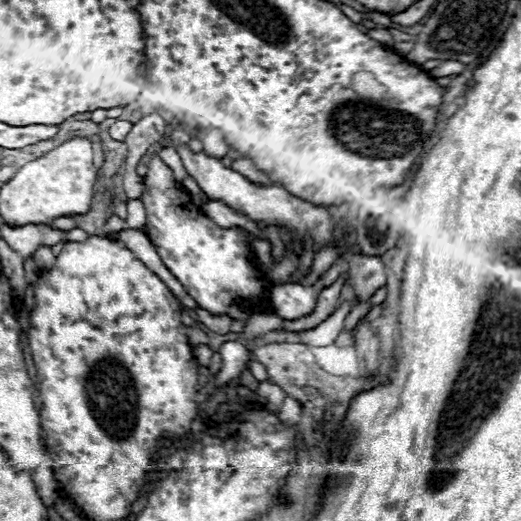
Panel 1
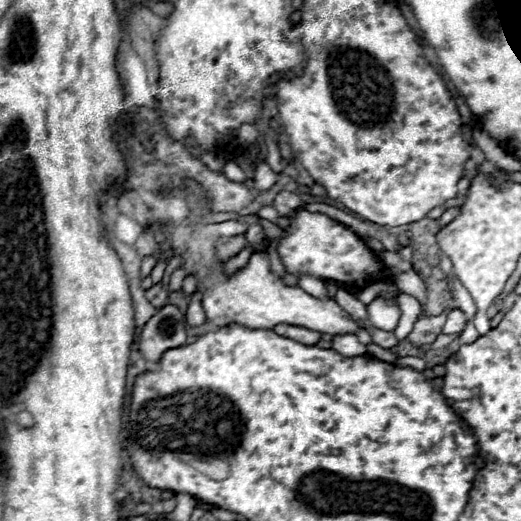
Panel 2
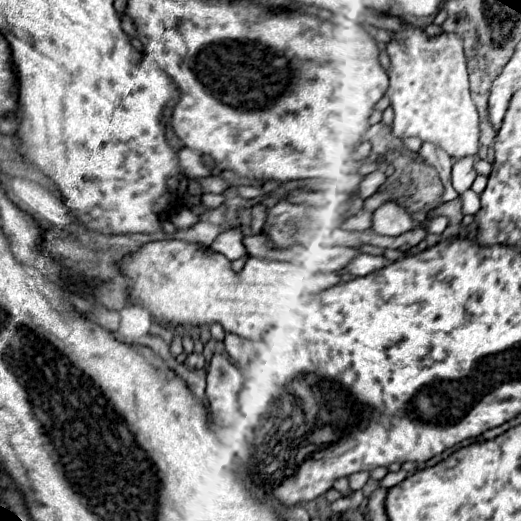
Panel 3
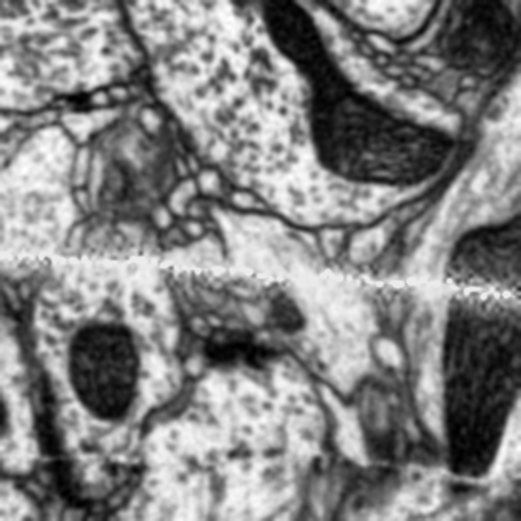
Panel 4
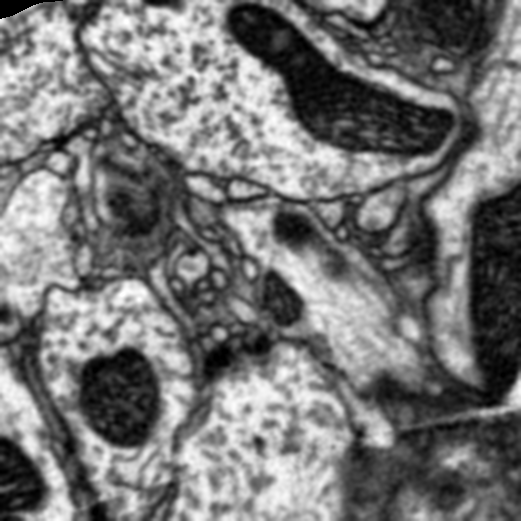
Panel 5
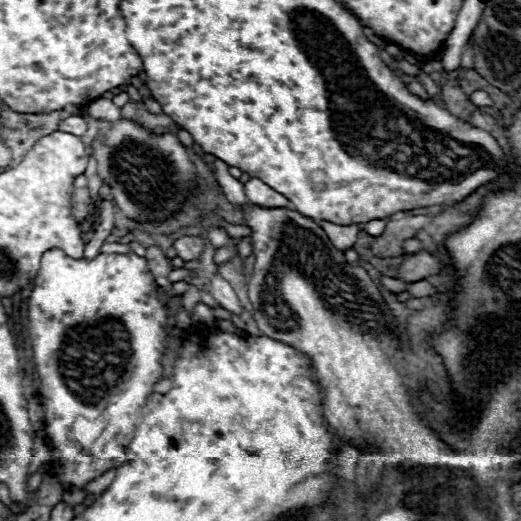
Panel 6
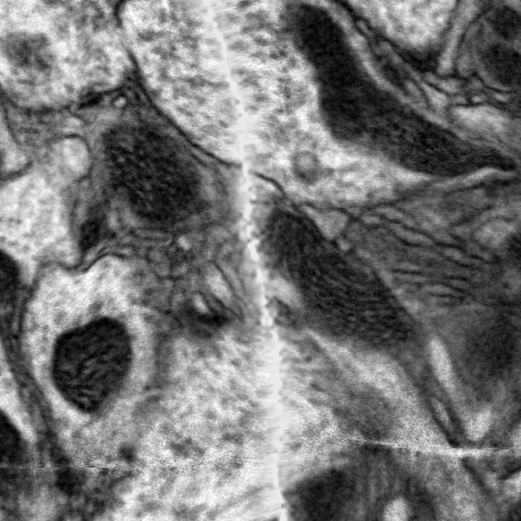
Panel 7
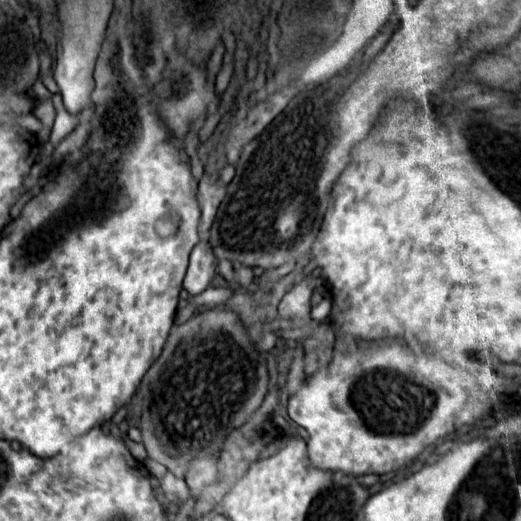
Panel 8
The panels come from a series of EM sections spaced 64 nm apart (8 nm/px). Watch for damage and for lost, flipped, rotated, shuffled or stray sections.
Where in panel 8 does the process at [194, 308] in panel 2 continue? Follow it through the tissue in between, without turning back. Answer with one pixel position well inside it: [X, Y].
[209, 194]

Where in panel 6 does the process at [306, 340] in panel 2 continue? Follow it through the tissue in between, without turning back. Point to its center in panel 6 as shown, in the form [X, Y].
[258, 194]

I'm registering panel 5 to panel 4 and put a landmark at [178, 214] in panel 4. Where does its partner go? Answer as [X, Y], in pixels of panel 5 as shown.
[179, 220]

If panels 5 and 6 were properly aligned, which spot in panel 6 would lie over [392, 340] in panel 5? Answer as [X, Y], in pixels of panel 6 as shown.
[371, 367]

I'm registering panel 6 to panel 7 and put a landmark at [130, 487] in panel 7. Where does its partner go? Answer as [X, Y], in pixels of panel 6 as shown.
[122, 476]

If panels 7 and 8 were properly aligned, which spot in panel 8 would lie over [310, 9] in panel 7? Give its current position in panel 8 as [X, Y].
[13, 262]

